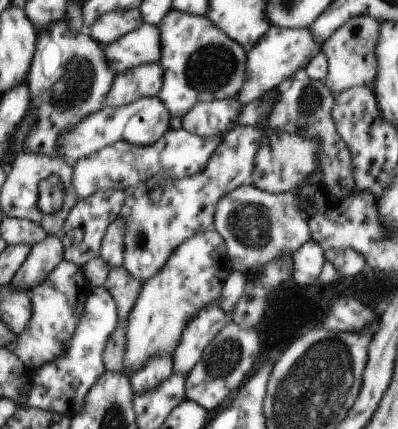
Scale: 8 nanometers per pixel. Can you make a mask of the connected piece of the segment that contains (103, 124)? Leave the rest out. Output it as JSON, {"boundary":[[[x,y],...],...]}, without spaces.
{"boundary":[[[157,96],[142,98],[122,105],[122,107],[109,107],[105,105],[100,111],[86,115],[74,129],[64,131],[58,139],[58,158],[64,159],[72,166],[84,157],[104,149],[108,145],[124,141],[131,145],[148,146],[157,143],[158,139],[171,128],[171,114],[164,107],[164,103]]]}

